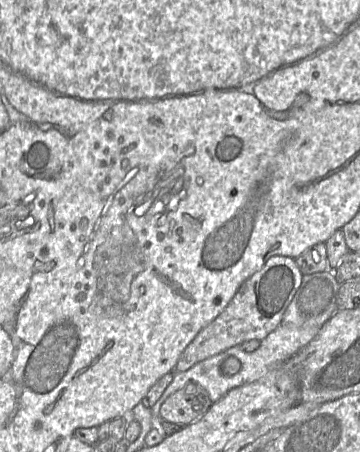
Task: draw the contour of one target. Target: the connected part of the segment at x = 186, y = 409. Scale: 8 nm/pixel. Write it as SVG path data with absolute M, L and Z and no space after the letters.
M188 383L165 400L160 407L159 417L167 422L186 426L202 418L211 405L203 387Z

